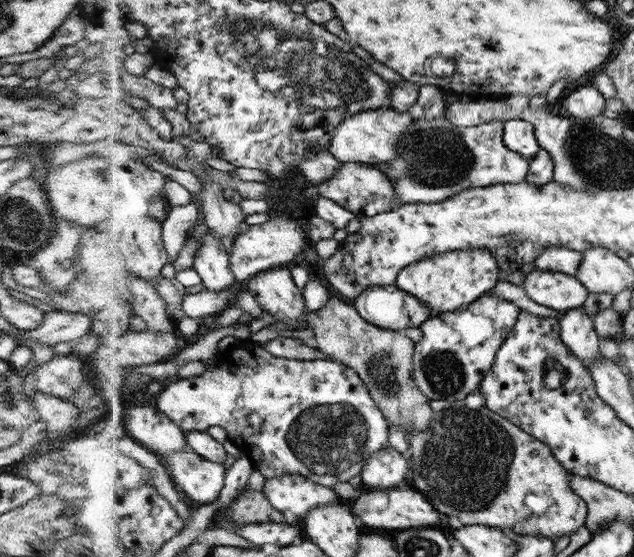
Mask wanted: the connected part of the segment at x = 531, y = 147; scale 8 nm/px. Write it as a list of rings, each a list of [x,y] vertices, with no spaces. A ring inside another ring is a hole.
[[[517,117],[505,122],[503,140],[508,149],[526,157],[533,157],[541,149],[534,135],[534,125]]]

